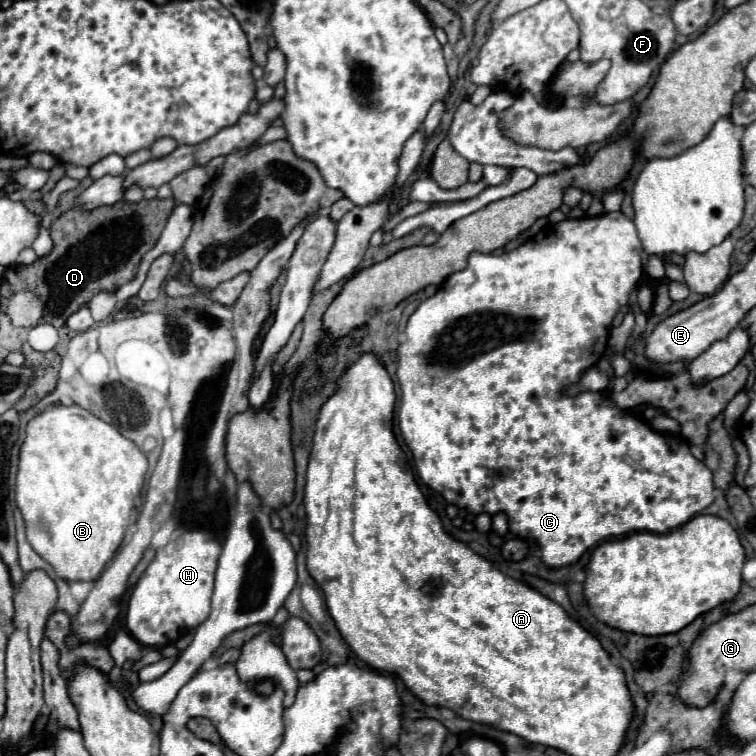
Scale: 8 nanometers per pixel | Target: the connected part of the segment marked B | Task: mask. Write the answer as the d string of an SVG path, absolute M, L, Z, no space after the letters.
M51 405L37 413L25 429L25 441L19 449L19 465L15 477L15 503L25 519L27 541L53 565L61 579L91 581L107 565L121 545L135 497L141 493L147 473L145 453L113 425L101 421L79 405Z

